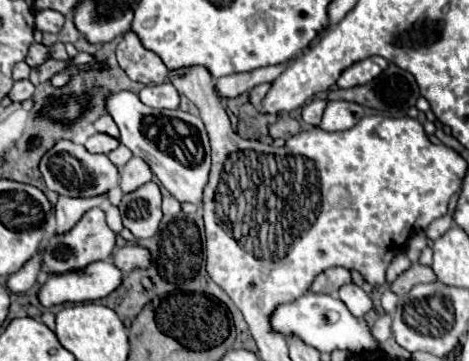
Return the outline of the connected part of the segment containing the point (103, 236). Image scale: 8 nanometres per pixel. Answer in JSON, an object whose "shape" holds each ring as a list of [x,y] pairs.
{"shape":[[[92,208],[80,218],[80,222],[70,232],[66,232],[62,236],[50,236],[46,240],[44,264],[54,274],[82,270],[84,266],[88,266],[96,260],[110,260],[114,244],[116,244],[116,234],[108,228],[108,224],[104,220],[104,212],[100,208]]]}

